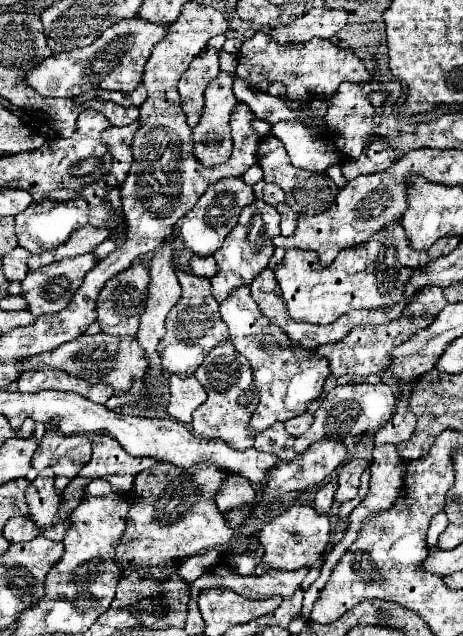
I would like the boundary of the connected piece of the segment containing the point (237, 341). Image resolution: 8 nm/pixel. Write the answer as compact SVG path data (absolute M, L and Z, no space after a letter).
M248 286L234 290L234 294L230 294L220 304L220 314L230 328L230 342L240 354L248 358L254 374L254 384L260 390L260 404L250 418L248 428L258 434L260 430L270 428L274 422L286 422L306 412L306 408L320 396L324 380L330 374L326 358L314 358L310 350L298 350L298 346L290 348L286 334L266 322L266 316L250 298Z

